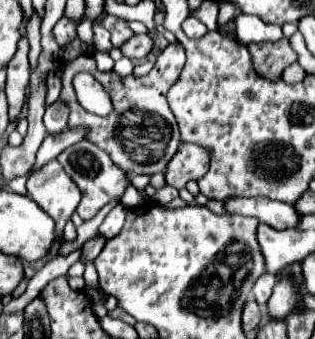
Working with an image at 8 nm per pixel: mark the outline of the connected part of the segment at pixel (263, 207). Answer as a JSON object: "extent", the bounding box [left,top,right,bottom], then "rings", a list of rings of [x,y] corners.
{"extent":[225,197,299,229],"rings":[[[231,197],[225,201],[227,211],[235,215],[249,215],[255,217],[273,229],[283,229],[283,225],[297,225],[299,223],[299,213],[295,211],[293,205],[283,203],[283,201],[273,201],[273,199],[263,199],[263,197]]]}

